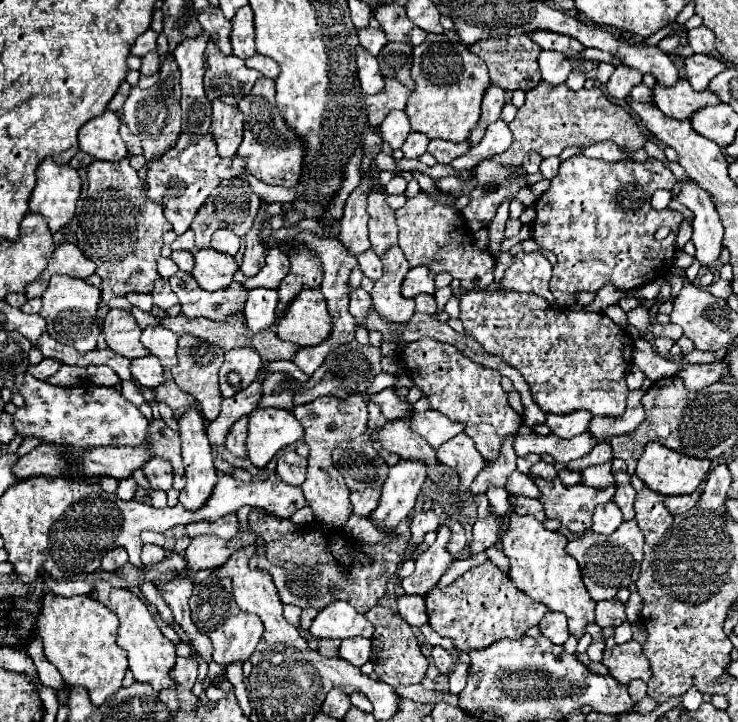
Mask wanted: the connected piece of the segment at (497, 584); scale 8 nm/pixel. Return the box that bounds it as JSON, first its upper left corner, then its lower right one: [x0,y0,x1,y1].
[426,560,548,652]

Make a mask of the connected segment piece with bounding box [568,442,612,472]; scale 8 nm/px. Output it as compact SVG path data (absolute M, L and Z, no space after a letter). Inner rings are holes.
M598 442L594 446L594 450L590 450L590 454L582 456L582 458L576 458L574 462L568 462L568 470L584 470L592 464L604 464L604 462L610 462L612 460L612 446L608 442Z

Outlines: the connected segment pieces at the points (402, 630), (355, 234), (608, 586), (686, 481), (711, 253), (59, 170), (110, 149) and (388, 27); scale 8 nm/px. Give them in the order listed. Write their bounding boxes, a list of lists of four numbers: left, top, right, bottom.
[[366,606,428,686],[338,170,374,254],[566,520,644,602],[636,442,710,496],[678,178,722,266],[30,158,80,232],[78,110,128,160],[372,2,426,46]]

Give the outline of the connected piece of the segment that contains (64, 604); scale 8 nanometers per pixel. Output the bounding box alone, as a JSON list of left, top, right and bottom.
[36,592,128,706]

